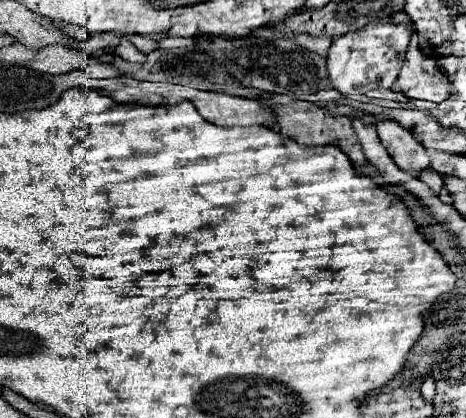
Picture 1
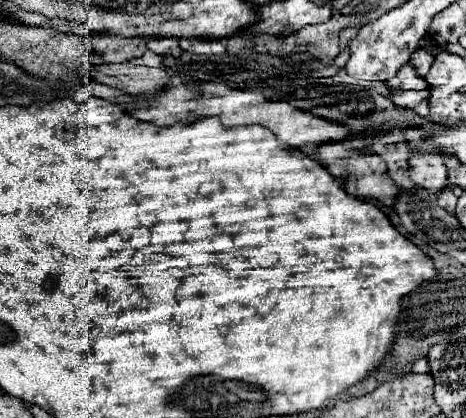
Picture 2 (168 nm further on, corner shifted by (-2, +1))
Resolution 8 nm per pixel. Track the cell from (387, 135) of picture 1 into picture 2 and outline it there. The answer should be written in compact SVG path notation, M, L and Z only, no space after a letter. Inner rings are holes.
M417 153L409 161L409 177L413 183L417 183L419 187L429 189L433 193L439 193L441 189L449 187L447 167L445 167L441 155Z

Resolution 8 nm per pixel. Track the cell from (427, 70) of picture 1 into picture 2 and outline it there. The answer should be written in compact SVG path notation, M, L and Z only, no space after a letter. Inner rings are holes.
M411 63L403 65L403 69L399 69L399 73L395 77L391 77L391 81L385 81L389 91L407 91L407 89L427 89L425 79L415 75L415 69Z

